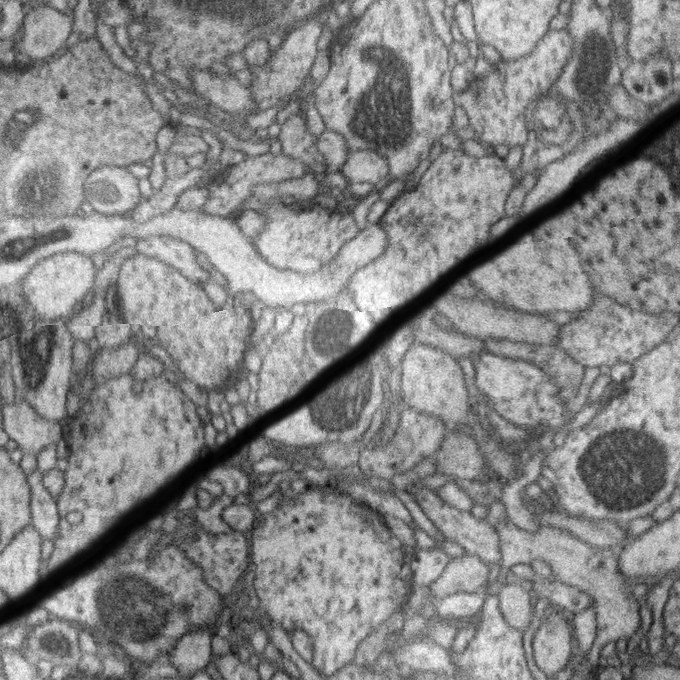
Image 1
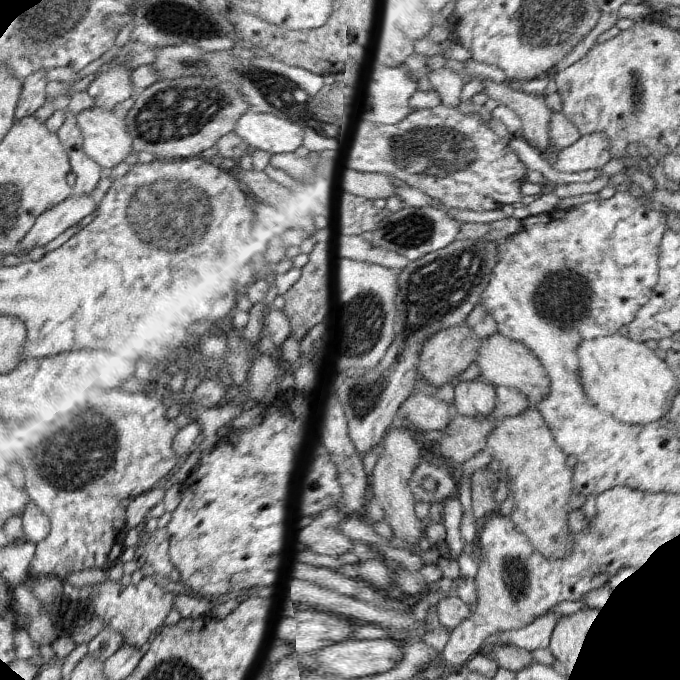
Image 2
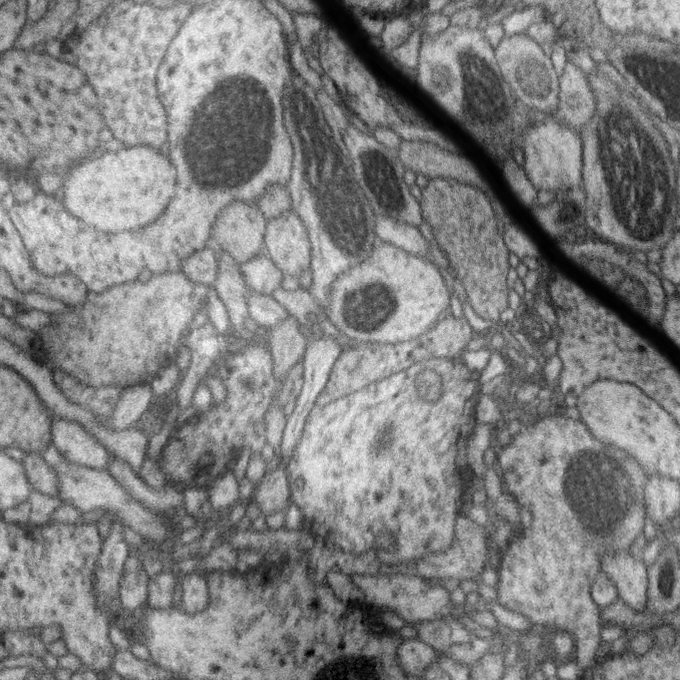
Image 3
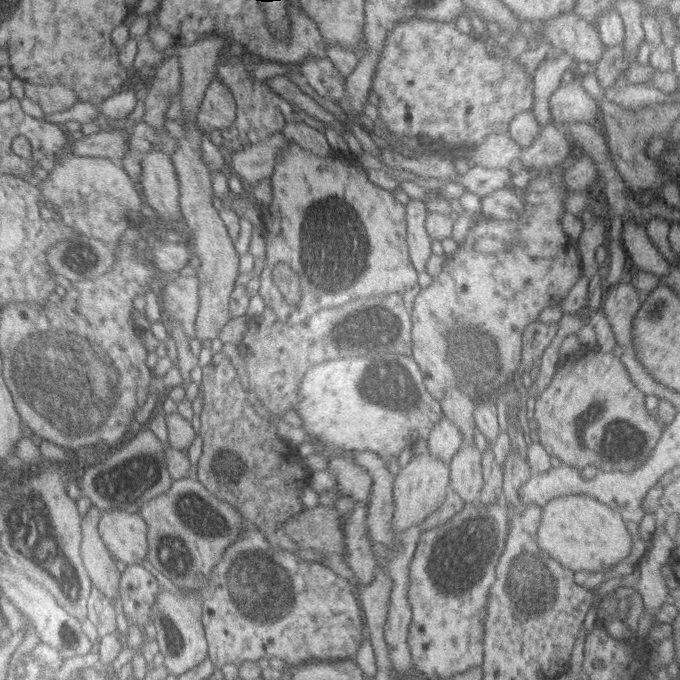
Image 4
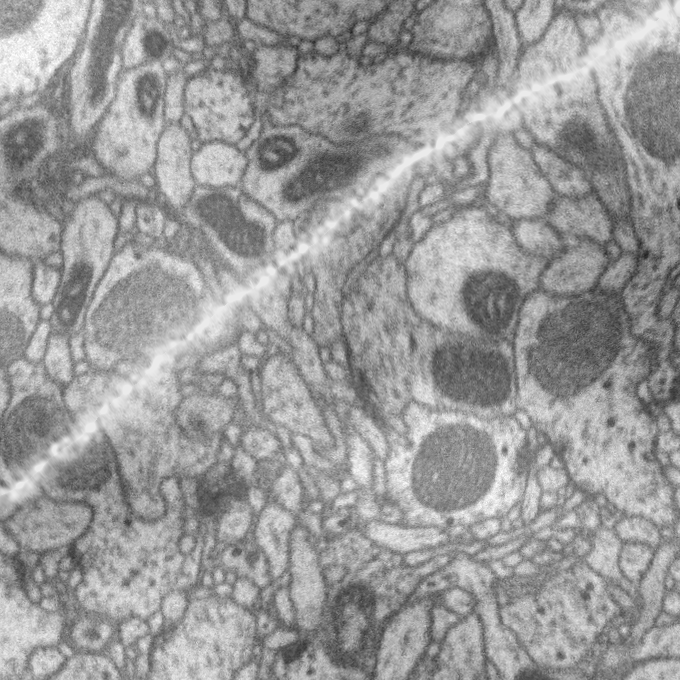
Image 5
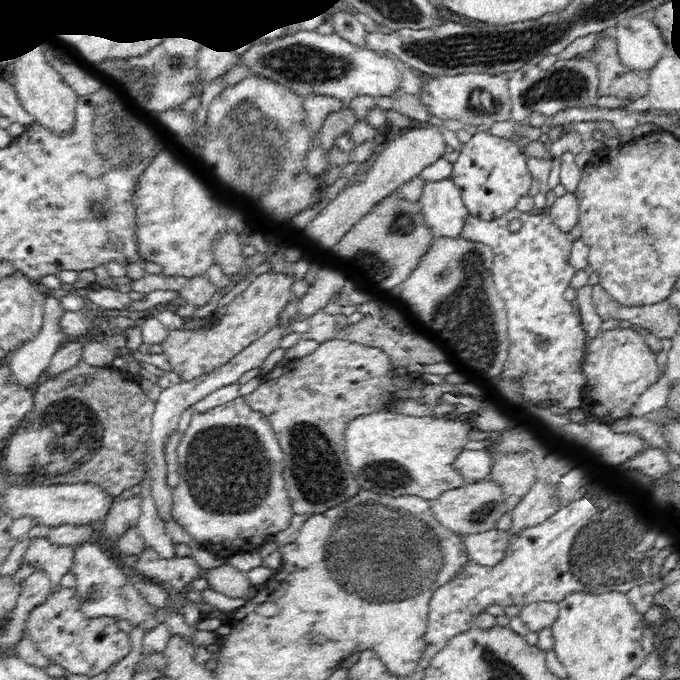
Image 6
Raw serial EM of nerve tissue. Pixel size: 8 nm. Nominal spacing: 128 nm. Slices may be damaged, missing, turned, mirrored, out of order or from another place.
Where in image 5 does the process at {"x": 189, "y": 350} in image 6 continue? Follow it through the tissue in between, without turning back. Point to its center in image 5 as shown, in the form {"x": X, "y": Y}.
{"x": 288, "y": 403}

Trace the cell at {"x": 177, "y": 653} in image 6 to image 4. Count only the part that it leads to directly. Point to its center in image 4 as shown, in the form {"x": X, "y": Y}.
{"x": 552, "y": 146}

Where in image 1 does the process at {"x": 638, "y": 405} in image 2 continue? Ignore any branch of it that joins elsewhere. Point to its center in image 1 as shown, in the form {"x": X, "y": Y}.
{"x": 530, "y": 263}

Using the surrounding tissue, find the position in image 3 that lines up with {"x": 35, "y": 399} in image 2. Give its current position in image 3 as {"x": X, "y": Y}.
{"x": 646, "y": 431}

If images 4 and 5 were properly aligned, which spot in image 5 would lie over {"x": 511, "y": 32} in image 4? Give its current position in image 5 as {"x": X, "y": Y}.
{"x": 631, "y": 653}

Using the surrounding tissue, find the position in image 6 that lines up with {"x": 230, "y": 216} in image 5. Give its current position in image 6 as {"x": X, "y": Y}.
{"x": 385, "y": 230}

